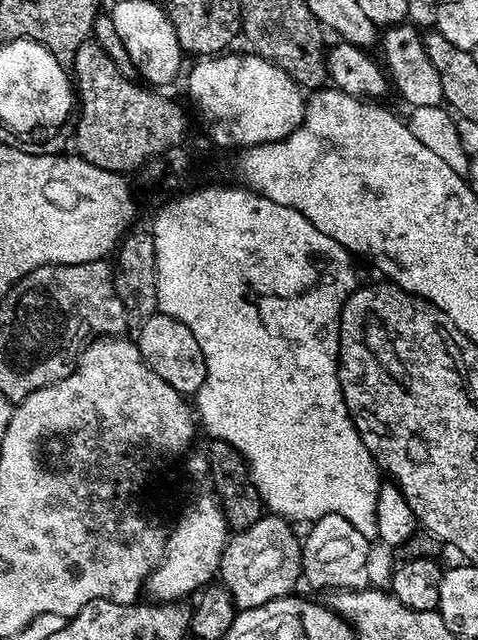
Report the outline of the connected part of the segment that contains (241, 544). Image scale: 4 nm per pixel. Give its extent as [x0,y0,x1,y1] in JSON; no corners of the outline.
[219,514,303,611]

